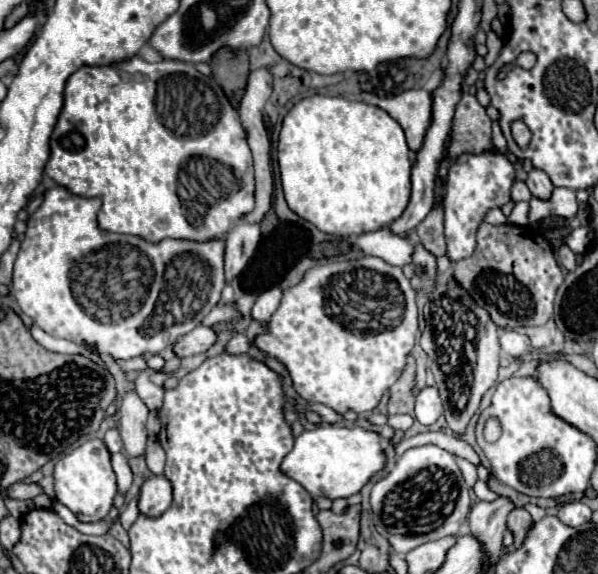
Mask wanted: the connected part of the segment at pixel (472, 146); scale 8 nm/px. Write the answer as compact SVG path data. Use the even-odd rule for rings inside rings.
M469 92L461 94L461 100L453 118L453 138L451 138L449 158L441 162L439 176L445 180L449 164L463 152L481 154L491 148L491 118L477 98Z

